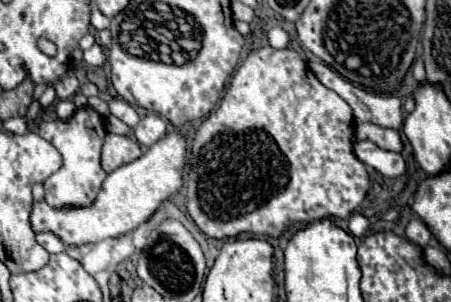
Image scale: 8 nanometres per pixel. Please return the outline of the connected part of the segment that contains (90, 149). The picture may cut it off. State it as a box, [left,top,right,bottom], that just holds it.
[37,107,107,209]

